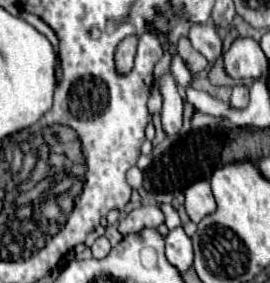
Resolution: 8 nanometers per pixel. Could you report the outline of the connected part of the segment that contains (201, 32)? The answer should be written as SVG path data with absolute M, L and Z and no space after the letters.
M212 23L192 25L188 37L190 37L192 47L196 51L200 51L210 61L210 65L222 55L222 37L218 35L218 31Z

